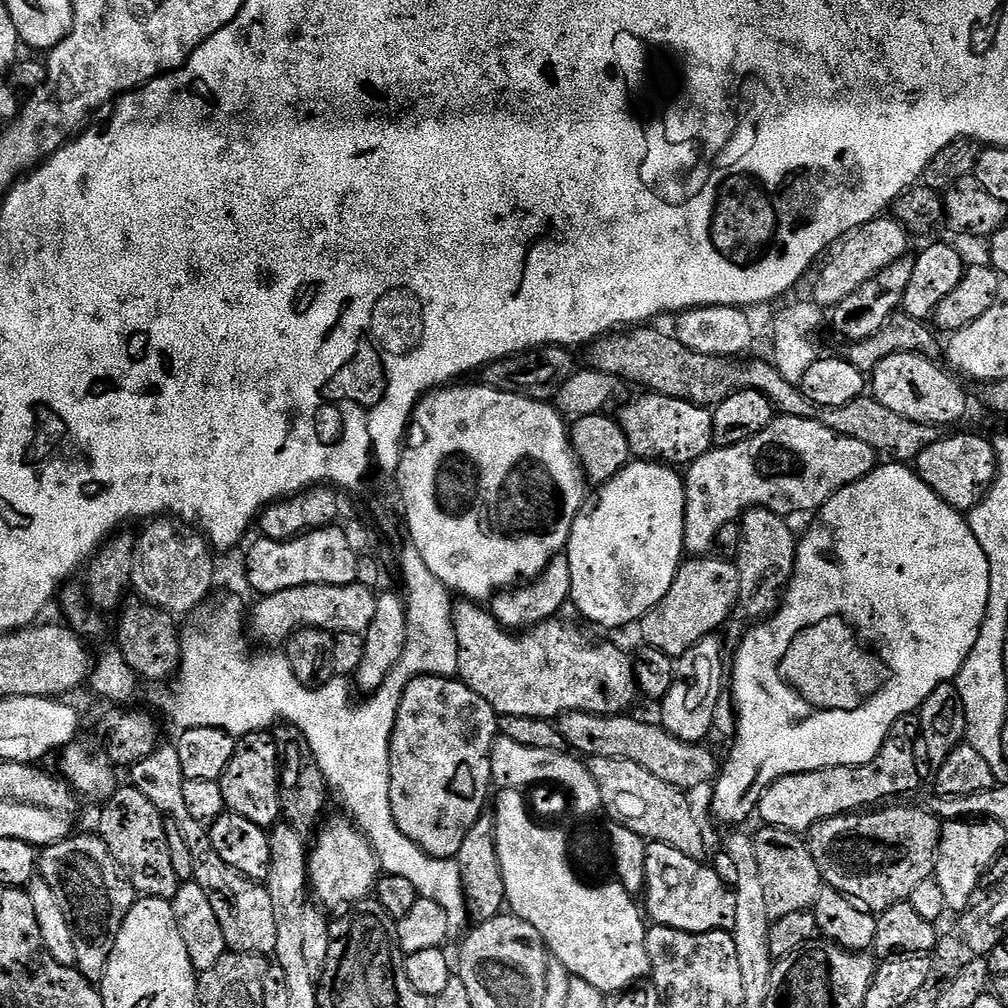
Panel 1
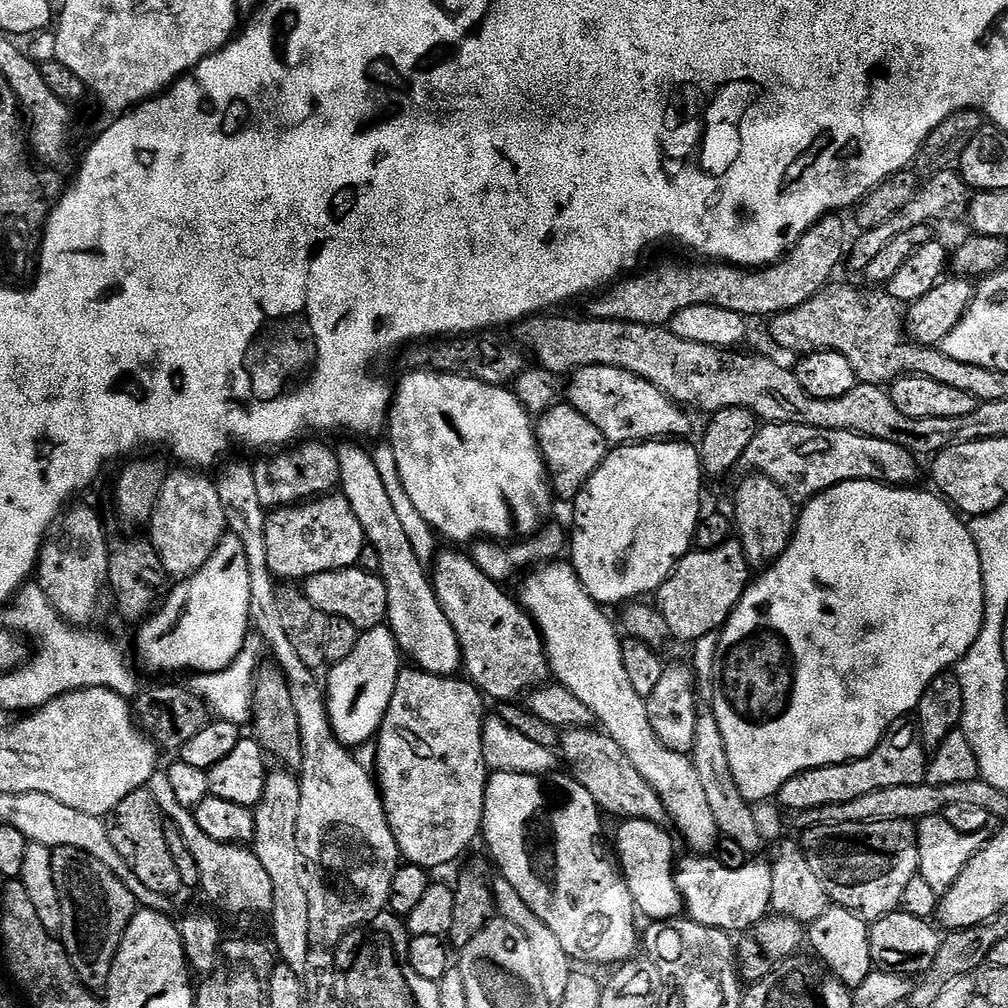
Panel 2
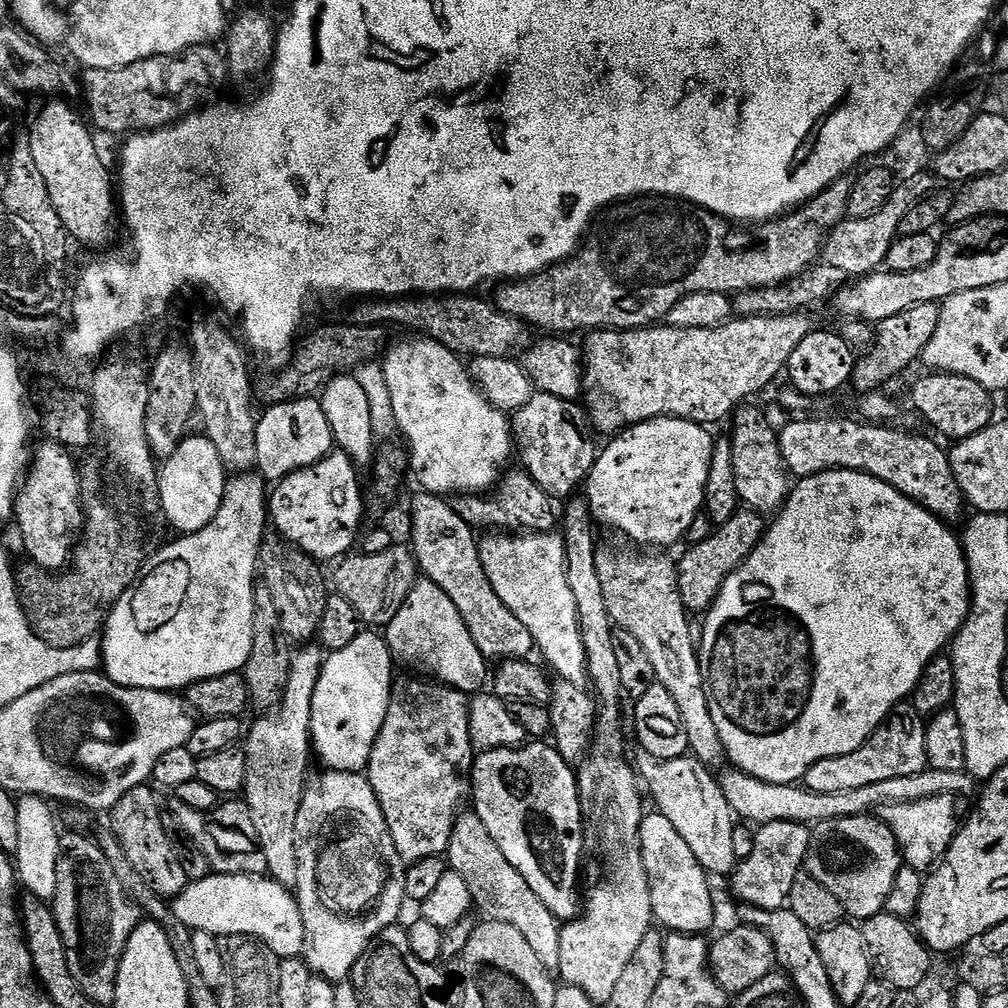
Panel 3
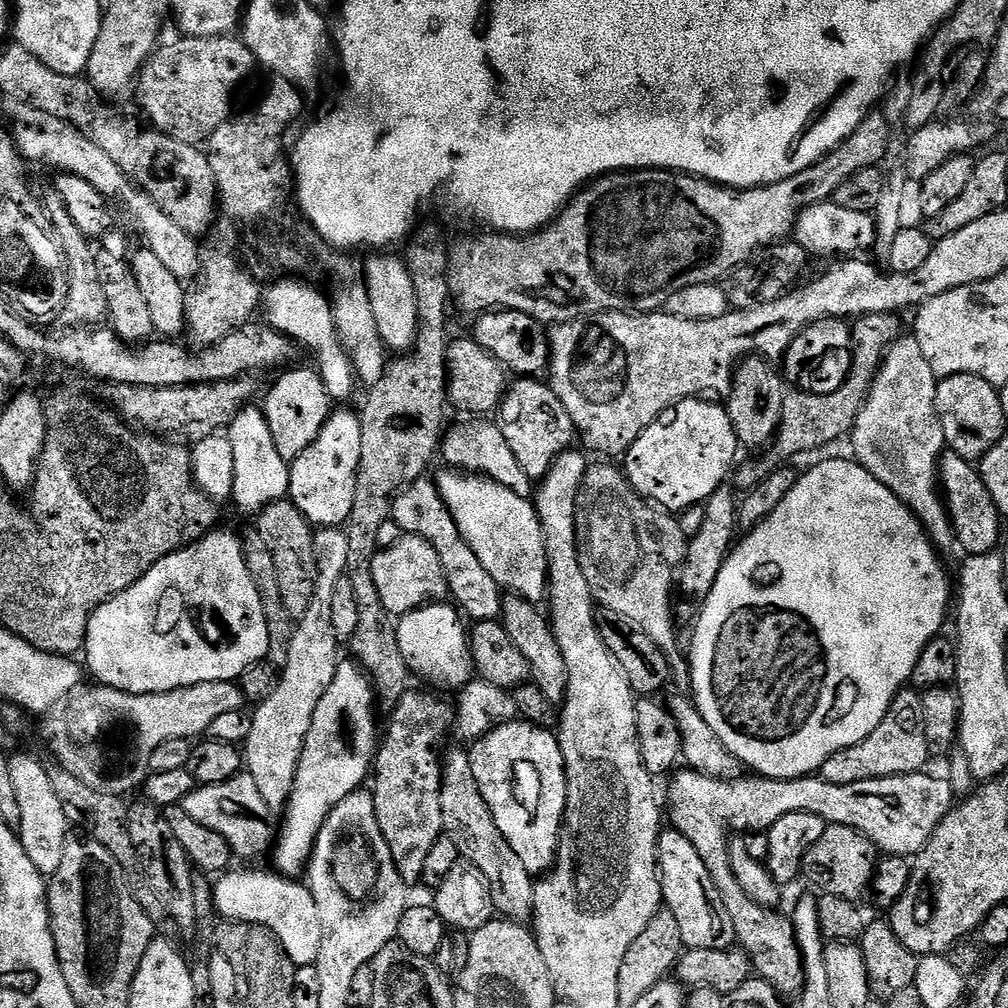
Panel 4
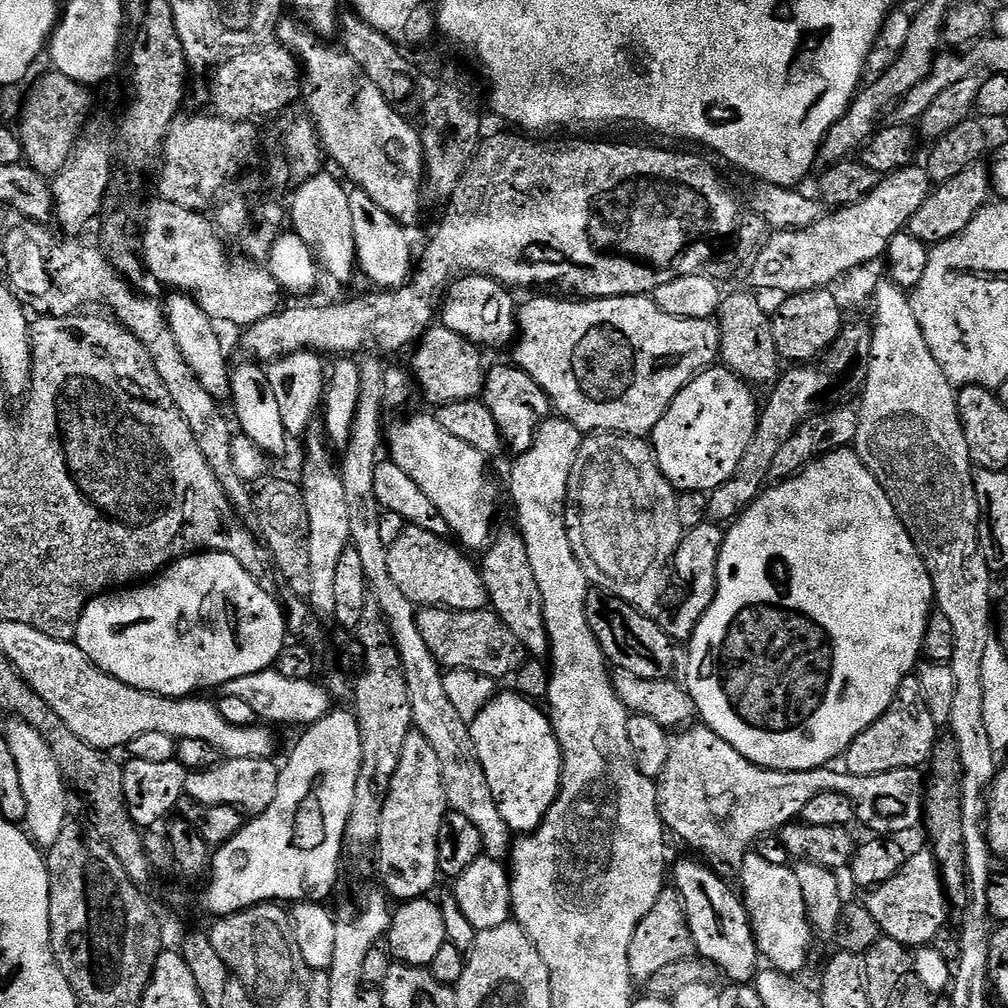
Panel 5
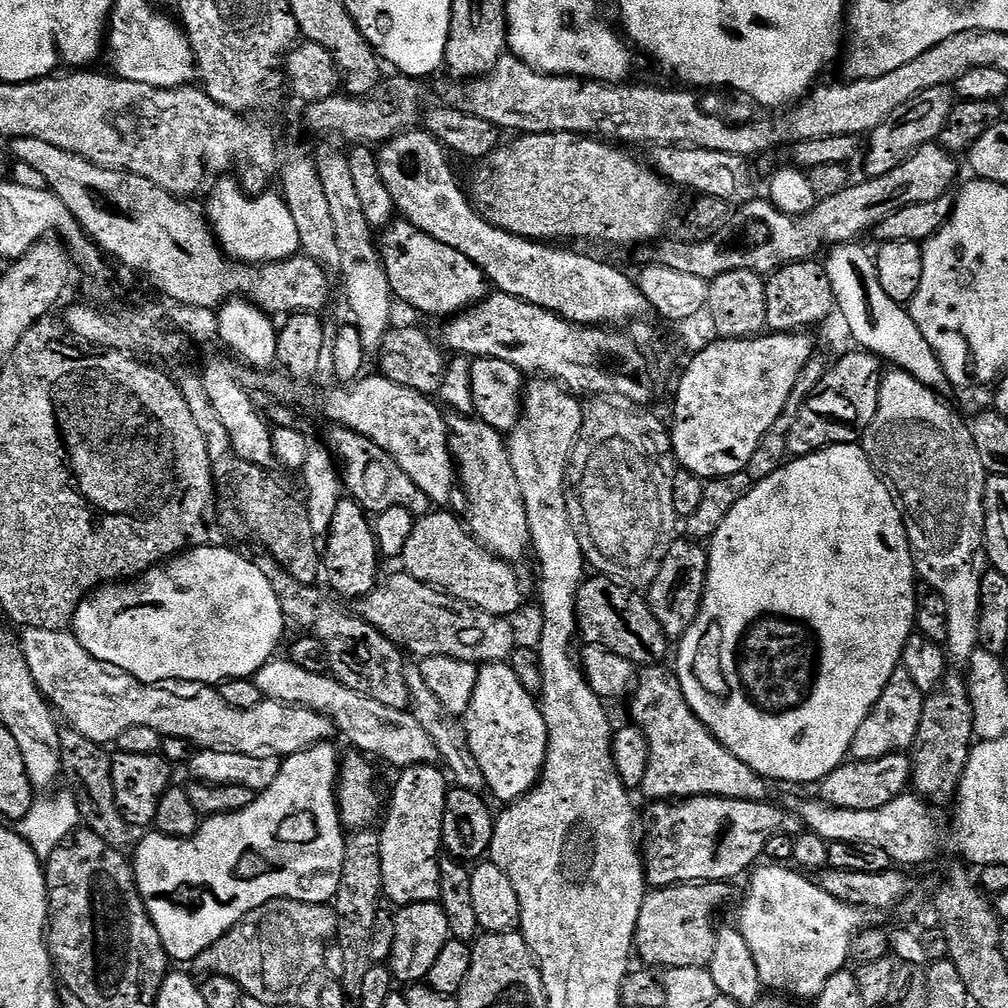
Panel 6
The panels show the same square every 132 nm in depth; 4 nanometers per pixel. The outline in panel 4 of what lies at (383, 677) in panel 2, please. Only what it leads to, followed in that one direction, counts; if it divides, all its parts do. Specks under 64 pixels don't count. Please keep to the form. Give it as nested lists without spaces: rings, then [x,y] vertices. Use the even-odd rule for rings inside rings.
[[[341,662],[334,682],[330,682],[330,690],[322,694],[322,702],[318,702],[318,710],[314,710],[314,722],[310,734],[306,734],[294,790],[283,817],[284,825],[278,828],[274,868],[281,876],[296,878],[300,871],[303,873],[309,867],[312,847],[316,845],[330,810],[334,810],[342,798],[359,789],[367,776],[369,779],[378,751],[376,708],[378,701],[368,673],[355,662]]]

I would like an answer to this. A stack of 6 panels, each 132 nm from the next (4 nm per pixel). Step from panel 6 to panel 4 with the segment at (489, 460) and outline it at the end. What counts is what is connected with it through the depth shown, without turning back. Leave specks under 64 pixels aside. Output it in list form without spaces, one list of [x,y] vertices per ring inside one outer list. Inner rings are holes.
[[[508,594],[503,597],[498,620],[503,624],[506,634],[510,634],[510,642],[514,642],[514,646],[518,646],[519,652],[526,657],[531,683],[536,684],[538,690],[550,698],[550,702],[560,706],[564,703],[568,689],[566,658],[562,658],[562,646],[558,646],[558,638],[554,638],[551,619],[536,608],[539,607],[533,601]]]

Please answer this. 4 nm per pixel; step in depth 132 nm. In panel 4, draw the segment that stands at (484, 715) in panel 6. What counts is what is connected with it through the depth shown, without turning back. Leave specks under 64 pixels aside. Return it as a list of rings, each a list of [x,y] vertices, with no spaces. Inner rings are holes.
[[[517,718],[490,730],[467,754],[478,790],[490,806],[502,838],[510,842],[510,850],[518,854],[528,872],[547,873],[556,862],[566,810],[566,774],[559,739],[549,729]]]

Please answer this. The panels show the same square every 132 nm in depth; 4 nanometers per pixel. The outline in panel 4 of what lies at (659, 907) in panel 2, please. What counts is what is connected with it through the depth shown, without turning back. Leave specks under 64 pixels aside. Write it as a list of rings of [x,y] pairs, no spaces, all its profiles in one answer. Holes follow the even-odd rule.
[[[675,830],[661,831],[658,842],[658,863],[660,863],[660,885],[664,895],[663,903],[667,911],[674,914],[678,926],[682,930],[682,942],[685,949],[697,948],[698,950],[722,950],[731,948],[736,944],[734,922],[730,922],[730,914],[722,902],[722,894],[718,894],[718,886],[714,886],[714,878],[710,878],[710,870],[702,863],[702,854],[690,846],[690,841]]]

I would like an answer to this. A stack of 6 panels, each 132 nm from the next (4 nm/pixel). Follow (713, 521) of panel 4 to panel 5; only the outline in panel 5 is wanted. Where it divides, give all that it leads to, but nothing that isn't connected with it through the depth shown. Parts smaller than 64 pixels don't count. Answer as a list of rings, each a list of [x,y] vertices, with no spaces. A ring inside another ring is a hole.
[[[705,522],[702,526],[694,526],[685,531],[684,537],[678,542],[678,550],[674,557],[674,572],[680,575],[684,583],[684,597],[676,608],[669,624],[663,625],[663,630],[673,642],[687,642],[692,639],[698,622],[710,610],[716,597],[716,575],[718,574],[718,558],[722,550],[725,529],[716,522]]]

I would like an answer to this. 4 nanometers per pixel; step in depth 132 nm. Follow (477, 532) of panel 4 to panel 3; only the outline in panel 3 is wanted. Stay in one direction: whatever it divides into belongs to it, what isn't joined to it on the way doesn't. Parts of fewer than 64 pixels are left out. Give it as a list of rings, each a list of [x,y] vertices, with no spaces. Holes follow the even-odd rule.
[[[525,532],[523,534],[488,534],[479,541],[480,561],[486,570],[486,578],[490,578],[490,586],[494,586],[494,594],[510,606],[510,614],[530,630],[533,645],[544,655],[543,663],[559,679],[569,680],[583,685],[588,680],[588,659],[586,646],[582,642],[582,630],[578,618],[578,606],[574,602],[574,590],[570,590],[568,563],[566,562],[566,546],[563,535],[554,532]]]

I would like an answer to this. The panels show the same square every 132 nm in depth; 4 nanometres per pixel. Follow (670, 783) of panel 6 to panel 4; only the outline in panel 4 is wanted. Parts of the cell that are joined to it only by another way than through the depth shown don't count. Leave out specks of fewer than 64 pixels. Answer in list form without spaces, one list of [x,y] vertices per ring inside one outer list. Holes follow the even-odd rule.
[[[928,770],[890,778],[870,778],[846,786],[826,782],[818,774],[799,776],[793,780],[775,780],[759,774],[741,774],[735,779],[719,780],[702,772],[683,771],[677,771],[671,777],[672,785],[668,788],[666,812],[667,815],[668,812],[672,815],[671,827],[681,832],[690,841],[690,846],[694,846],[698,854],[702,854],[702,863],[706,865],[706,870],[710,870],[710,878],[714,878],[714,886],[718,886],[718,894],[722,894],[722,902],[730,914],[730,922],[734,922],[736,944],[743,948],[744,953],[750,958],[753,973],[770,986],[774,986],[777,993],[784,998],[799,997],[804,984],[803,956],[799,950],[798,939],[795,938],[795,926],[785,913],[783,916],[775,907],[759,905],[742,890],[741,883],[731,869],[728,828],[737,828],[736,832],[740,834],[758,832],[772,828],[774,822],[778,822],[778,818],[786,818],[786,814],[818,814],[824,819],[825,825],[837,824],[858,830],[868,839],[868,843],[876,845],[883,855],[914,858],[928,845],[936,827],[954,806],[951,779],[944,777],[943,780],[940,776],[931,776],[931,771]]]

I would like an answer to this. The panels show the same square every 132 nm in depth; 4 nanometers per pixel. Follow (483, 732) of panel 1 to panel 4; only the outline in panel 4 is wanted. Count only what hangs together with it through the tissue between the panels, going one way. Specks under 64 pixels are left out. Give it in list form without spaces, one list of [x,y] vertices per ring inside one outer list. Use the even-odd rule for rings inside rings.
[[[423,691],[404,692],[391,709],[392,725],[379,741],[374,757],[376,785],[370,788],[378,826],[382,826],[382,838],[386,838],[386,846],[390,846],[398,874],[402,874],[404,883],[409,886],[423,881],[426,857],[444,832],[440,801],[440,743],[444,740],[444,731],[447,728],[449,731],[454,724],[453,705],[439,700],[435,691]]]

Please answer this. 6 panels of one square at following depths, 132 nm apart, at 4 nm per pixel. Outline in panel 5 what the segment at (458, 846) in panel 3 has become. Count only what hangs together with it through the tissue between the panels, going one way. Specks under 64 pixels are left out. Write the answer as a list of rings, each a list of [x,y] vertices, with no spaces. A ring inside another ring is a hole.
[[[368,355],[363,357],[365,360],[359,361],[362,386],[358,390],[358,414],[354,414],[350,442],[342,450],[344,462],[338,466],[342,487],[346,489],[351,547],[356,548],[358,558],[362,558],[362,570],[366,570],[371,599],[378,602],[398,646],[402,670],[406,674],[406,690],[410,690],[412,722],[415,731],[422,733],[426,742],[430,742],[434,754],[438,754],[438,767],[442,770],[448,807],[458,814],[466,814],[466,818],[478,826],[478,834],[482,834],[483,855],[504,862],[509,859],[512,851],[514,834],[506,826],[502,814],[498,814],[498,802],[494,802],[494,794],[490,794],[490,782],[486,782],[486,772],[482,770],[482,762],[478,762],[469,721],[458,718],[458,710],[454,710],[450,697],[446,695],[445,669],[436,661],[434,654],[430,654],[430,646],[426,646],[418,630],[417,605],[412,604],[410,598],[406,598],[406,594],[402,594],[401,588],[394,583],[394,578],[390,578],[388,545],[382,542],[382,518],[385,511],[378,502],[378,494],[374,494],[374,470],[381,459],[382,441],[386,436],[386,424],[383,424],[386,364],[380,361],[383,359],[379,355]]]

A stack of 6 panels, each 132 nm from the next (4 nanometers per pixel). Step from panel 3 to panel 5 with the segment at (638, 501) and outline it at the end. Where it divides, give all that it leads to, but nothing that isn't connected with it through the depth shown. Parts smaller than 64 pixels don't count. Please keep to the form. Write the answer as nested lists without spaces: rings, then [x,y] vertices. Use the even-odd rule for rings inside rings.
[[[729,368],[704,369],[674,398],[650,434],[662,474],[677,493],[707,492],[722,486],[738,470],[742,454],[756,439],[758,403],[753,389]]]

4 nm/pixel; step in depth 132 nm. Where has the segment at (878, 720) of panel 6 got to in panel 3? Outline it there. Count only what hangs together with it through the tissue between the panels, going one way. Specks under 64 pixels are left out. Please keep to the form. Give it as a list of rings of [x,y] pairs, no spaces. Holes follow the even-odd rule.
[[[911,703],[897,704],[892,713],[872,732],[872,736],[858,750],[834,758],[822,758],[806,770],[803,787],[814,794],[839,794],[845,790],[859,790],[861,786],[871,786],[886,782],[889,778],[906,778],[918,774],[928,767],[926,758],[926,730],[928,725],[920,711]]]

